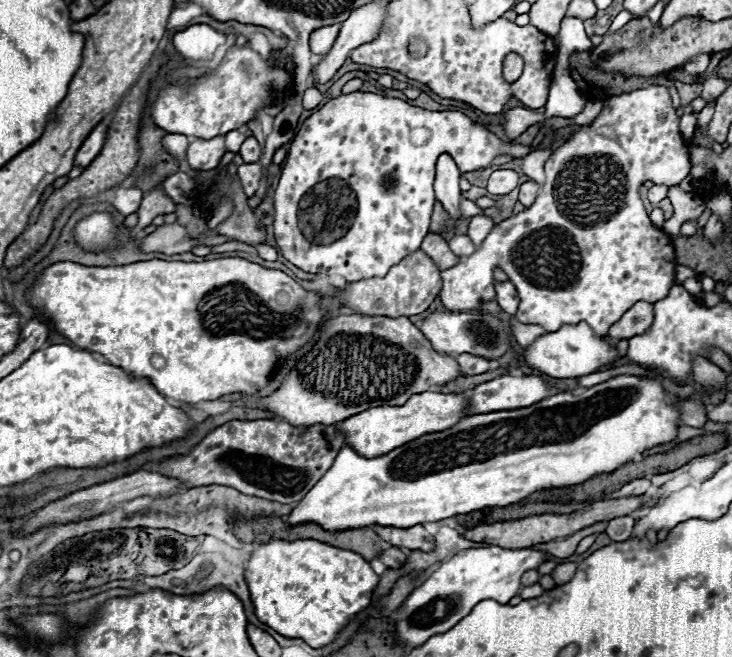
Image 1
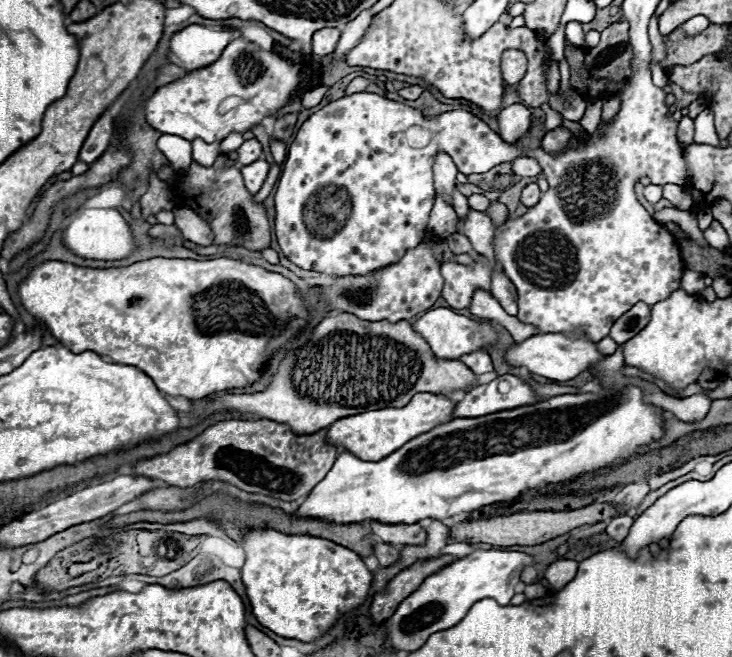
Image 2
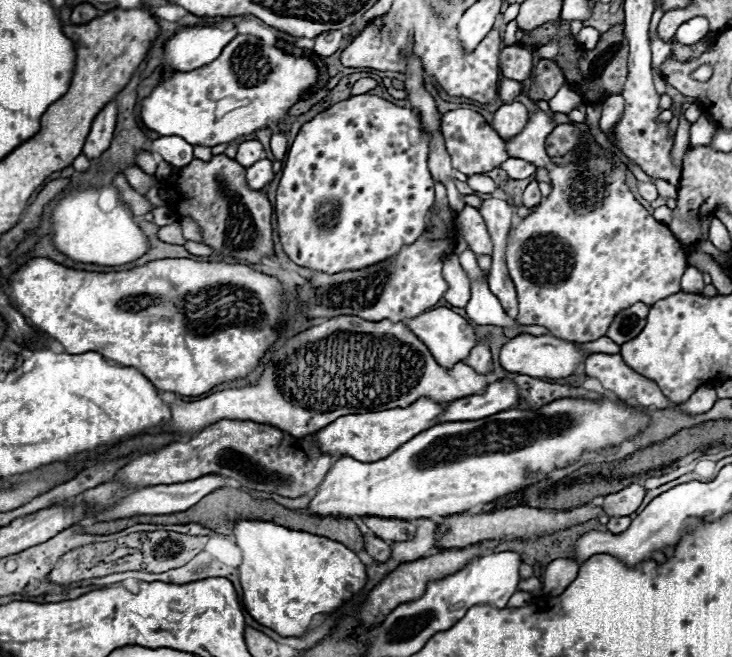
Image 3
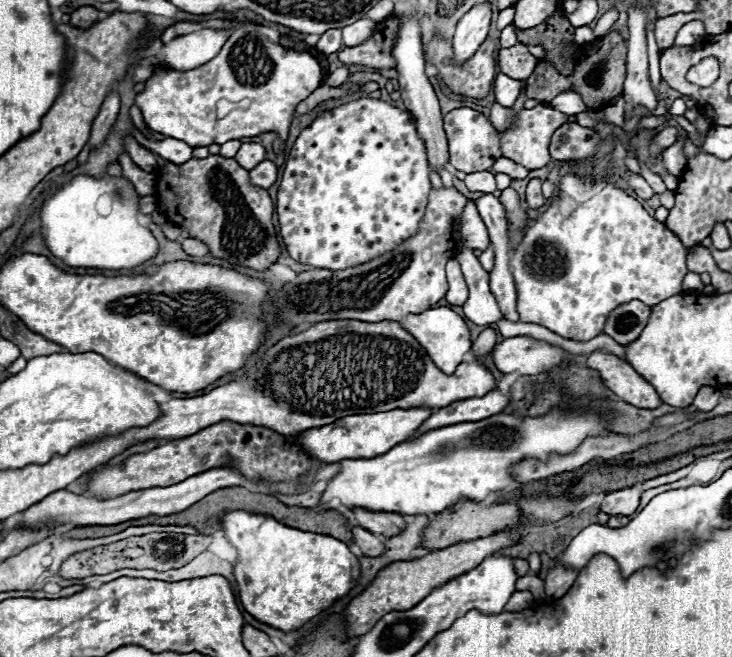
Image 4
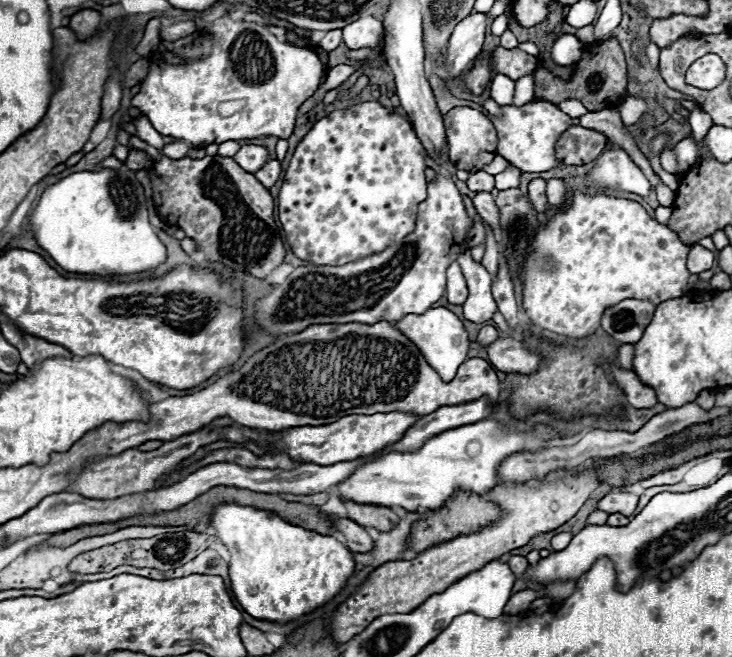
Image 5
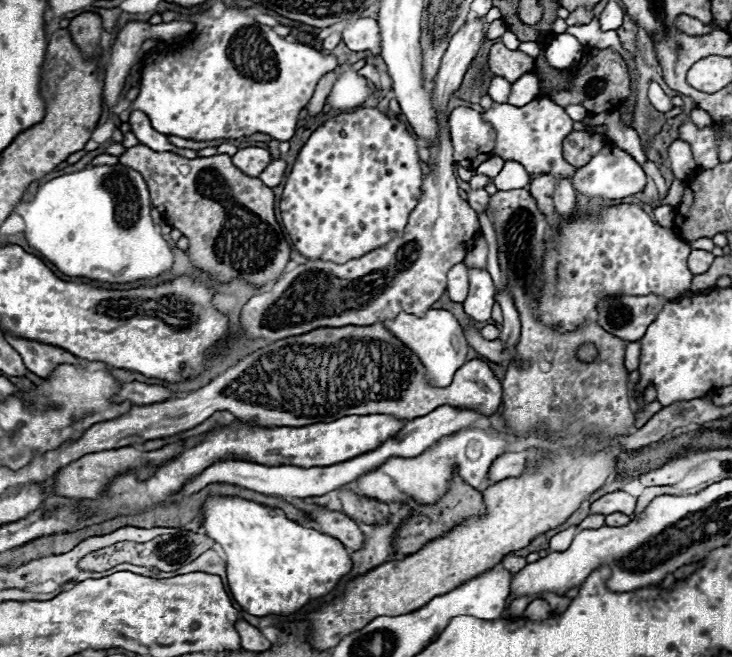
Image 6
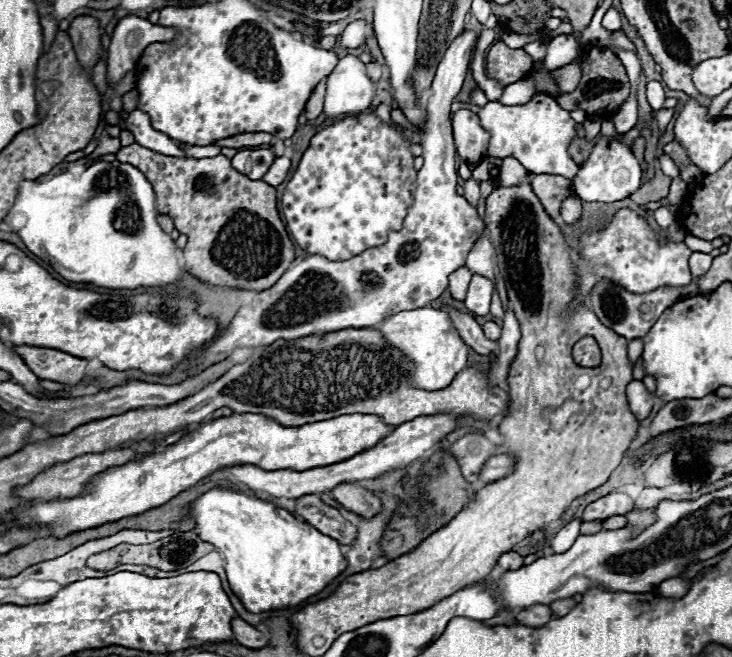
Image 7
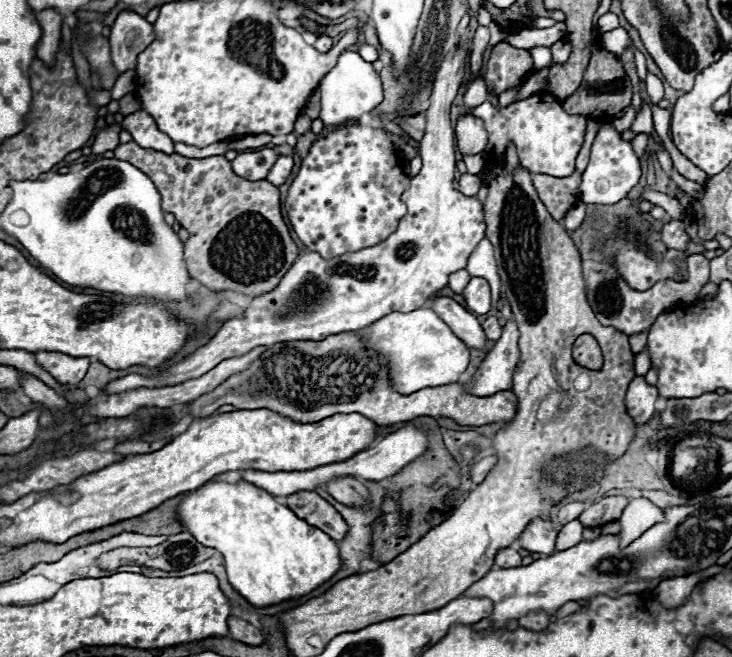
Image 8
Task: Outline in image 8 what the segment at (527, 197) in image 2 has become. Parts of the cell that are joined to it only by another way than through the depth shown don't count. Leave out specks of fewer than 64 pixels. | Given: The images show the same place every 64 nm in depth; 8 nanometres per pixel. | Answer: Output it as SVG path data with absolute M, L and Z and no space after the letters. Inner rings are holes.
M574 172L566 178L554 178L546 174L534 174L534 188L538 190L540 200L546 204L548 212L562 220L564 214L580 200L580 172Z

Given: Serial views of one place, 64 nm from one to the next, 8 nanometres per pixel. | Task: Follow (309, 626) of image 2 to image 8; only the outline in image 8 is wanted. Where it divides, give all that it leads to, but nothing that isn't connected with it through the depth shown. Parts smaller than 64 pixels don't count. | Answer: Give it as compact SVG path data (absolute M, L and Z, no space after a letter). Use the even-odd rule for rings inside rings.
M224 480L206 482L204 486L180 500L176 516L184 532L190 532L200 544L214 548L224 556L230 584L252 606L270 606L288 598L300 598L330 580L340 568L336 542L328 534L310 526L304 518L298 518L288 506L278 504L272 494L246 480L240 480L236 484Z

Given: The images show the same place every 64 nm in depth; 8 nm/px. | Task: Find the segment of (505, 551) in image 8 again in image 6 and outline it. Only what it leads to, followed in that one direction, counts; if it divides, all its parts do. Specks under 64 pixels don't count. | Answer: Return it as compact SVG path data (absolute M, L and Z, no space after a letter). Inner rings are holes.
M506 554L502 558L502 566L506 570L510 570L512 574L516 574L516 570L520 570L520 566L526 566L526 560L522 556L514 556L514 554Z

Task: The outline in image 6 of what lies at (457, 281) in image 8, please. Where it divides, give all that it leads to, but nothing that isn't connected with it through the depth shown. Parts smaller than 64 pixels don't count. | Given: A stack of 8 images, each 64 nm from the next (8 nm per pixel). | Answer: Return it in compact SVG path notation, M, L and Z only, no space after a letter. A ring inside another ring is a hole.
M456 264L448 272L448 290L446 292L454 302L464 302L464 298L468 294L468 268L464 264Z

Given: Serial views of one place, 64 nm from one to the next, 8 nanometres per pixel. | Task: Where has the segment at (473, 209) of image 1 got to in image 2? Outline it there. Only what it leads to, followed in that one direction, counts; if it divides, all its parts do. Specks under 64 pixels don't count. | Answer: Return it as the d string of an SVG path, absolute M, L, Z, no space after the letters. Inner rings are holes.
M458 190L452 192L452 206L454 206L454 210L456 210L456 214L458 214L460 218L466 218L470 206L468 206L468 202L466 202L466 196L460 194Z

